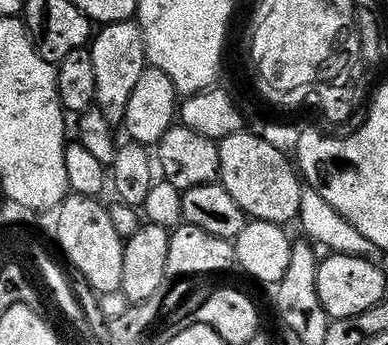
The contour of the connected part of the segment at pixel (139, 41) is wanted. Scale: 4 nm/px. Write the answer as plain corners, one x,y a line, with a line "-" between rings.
131,19
103,25
91,39
89,49
96,70
95,105
110,125
119,127
126,119
128,98
148,64
141,25

